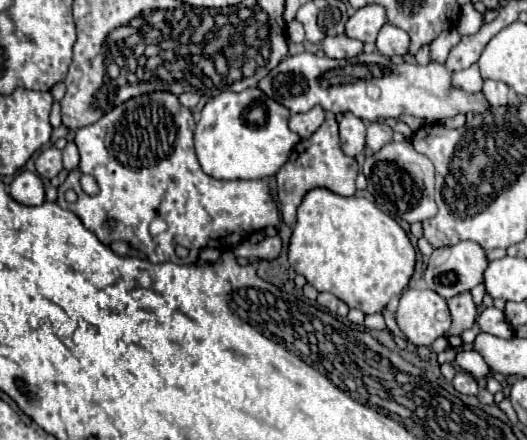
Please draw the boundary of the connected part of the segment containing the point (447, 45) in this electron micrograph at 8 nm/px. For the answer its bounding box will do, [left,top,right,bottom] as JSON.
[430,29,460,63]

